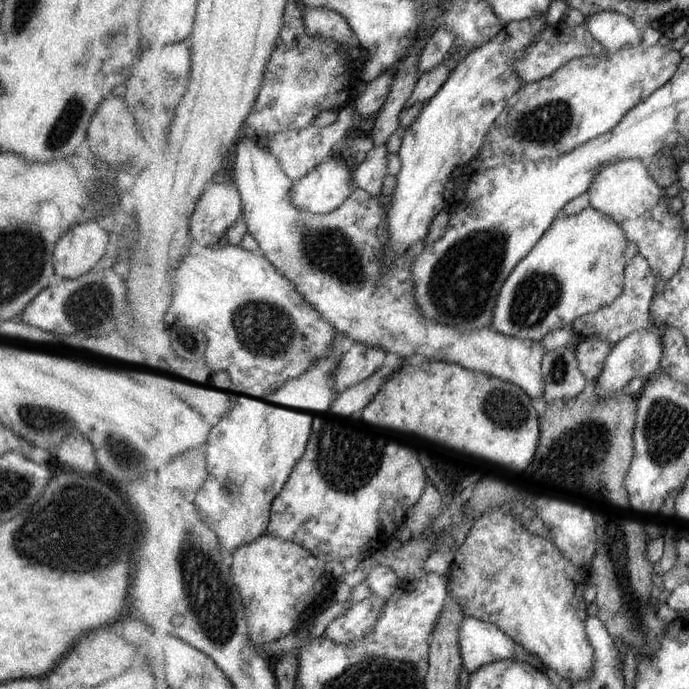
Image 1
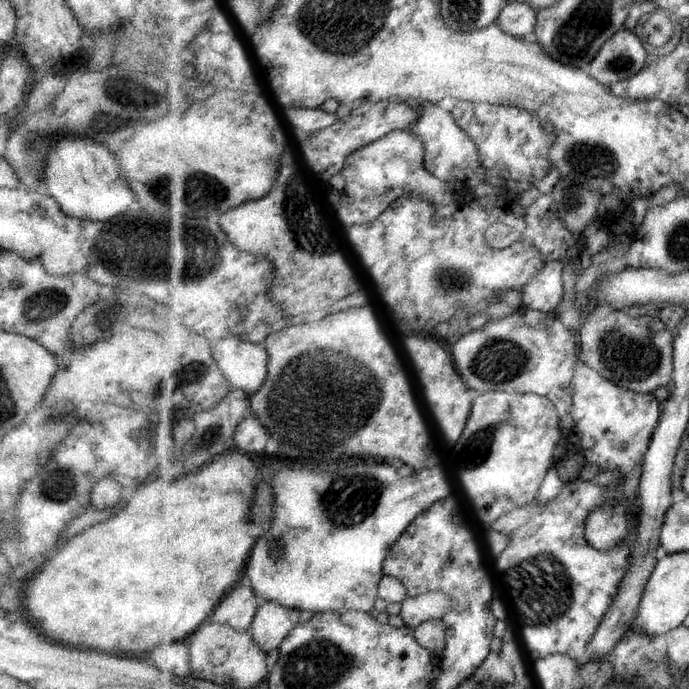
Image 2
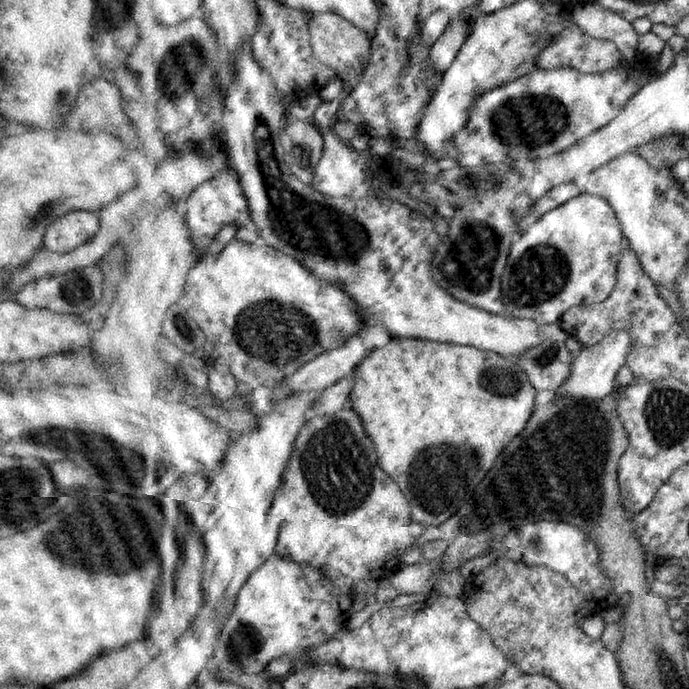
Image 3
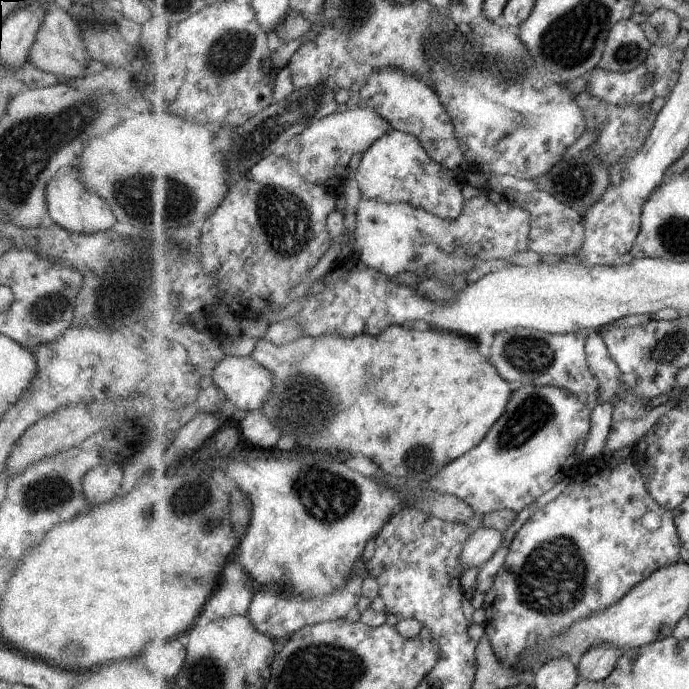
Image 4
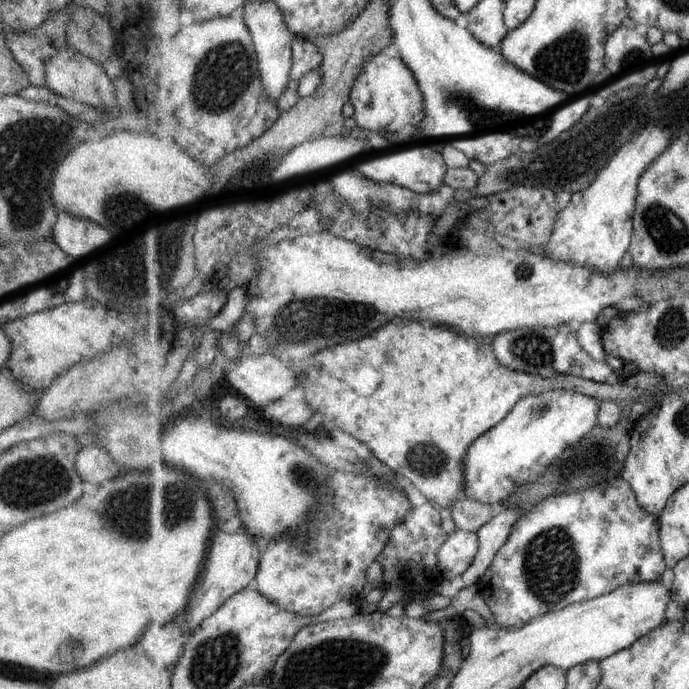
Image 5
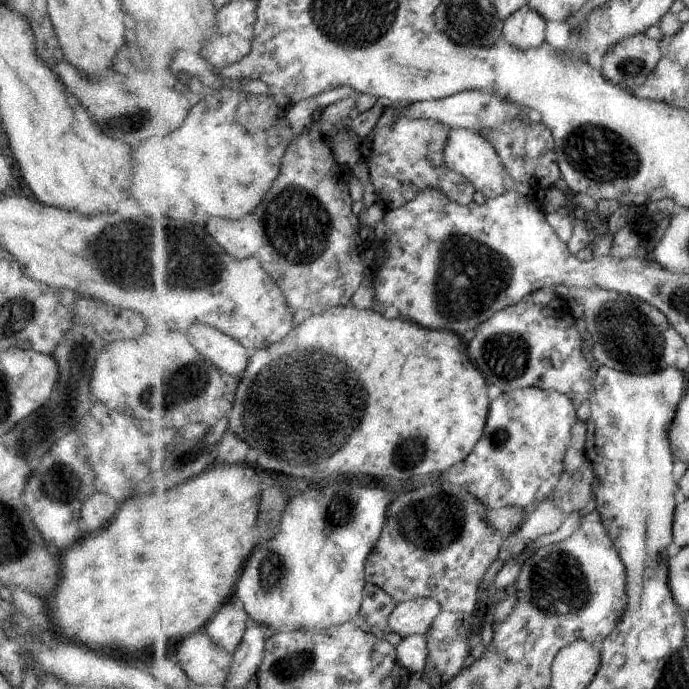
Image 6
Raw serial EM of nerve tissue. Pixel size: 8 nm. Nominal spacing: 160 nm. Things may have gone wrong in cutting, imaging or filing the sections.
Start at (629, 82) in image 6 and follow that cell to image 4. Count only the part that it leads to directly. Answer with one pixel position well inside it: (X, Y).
(628, 48)

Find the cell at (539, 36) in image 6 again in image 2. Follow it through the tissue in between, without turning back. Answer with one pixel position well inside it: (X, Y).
(520, 19)

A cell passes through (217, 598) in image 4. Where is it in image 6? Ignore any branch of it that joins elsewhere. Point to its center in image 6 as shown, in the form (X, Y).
(228, 630)

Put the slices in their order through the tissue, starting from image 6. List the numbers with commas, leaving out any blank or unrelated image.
6, 2, 4, 5, 3, 1

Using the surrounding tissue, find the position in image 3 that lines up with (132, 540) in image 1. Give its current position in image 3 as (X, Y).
(139, 549)

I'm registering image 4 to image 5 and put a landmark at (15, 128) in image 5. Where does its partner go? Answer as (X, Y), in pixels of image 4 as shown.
(11, 117)

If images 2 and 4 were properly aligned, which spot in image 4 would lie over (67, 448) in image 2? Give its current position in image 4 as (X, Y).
(62, 450)

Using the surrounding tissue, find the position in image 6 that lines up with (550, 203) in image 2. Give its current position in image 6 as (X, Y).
(558, 199)

